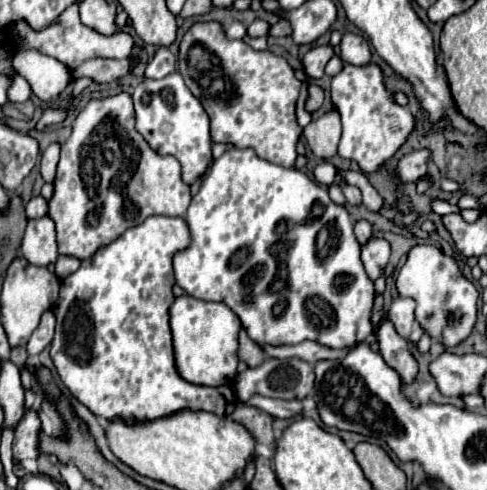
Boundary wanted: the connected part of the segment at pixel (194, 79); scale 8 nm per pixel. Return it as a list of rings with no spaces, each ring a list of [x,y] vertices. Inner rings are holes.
[[[197,21],[193,23],[179,43],[179,71],[195,97],[201,99],[205,111],[211,117],[213,143],[229,143],[235,147],[249,147],[271,163],[293,167],[295,165],[295,145],[301,137],[303,127],[295,119],[295,103],[301,93],[301,81],[295,77],[293,67],[283,59],[273,55],[269,49],[255,51],[245,41],[231,41],[225,37],[225,29],[219,21]]]

